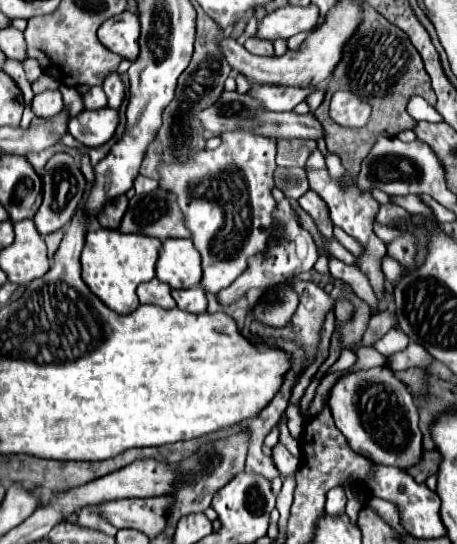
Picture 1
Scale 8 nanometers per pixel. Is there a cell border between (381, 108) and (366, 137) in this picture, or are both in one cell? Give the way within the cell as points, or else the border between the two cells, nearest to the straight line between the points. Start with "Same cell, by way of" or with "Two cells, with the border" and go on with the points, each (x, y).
Same cell, by way of (376, 123)

